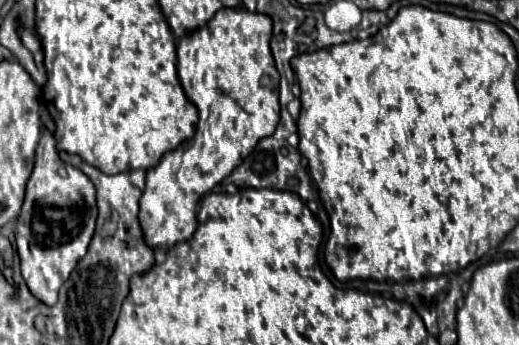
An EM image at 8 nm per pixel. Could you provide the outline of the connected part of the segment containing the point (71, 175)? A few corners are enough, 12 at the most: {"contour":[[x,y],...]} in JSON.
{"contour":[[42,128],[18,216],[26,286],[46,306],[88,250],[94,184]]}

